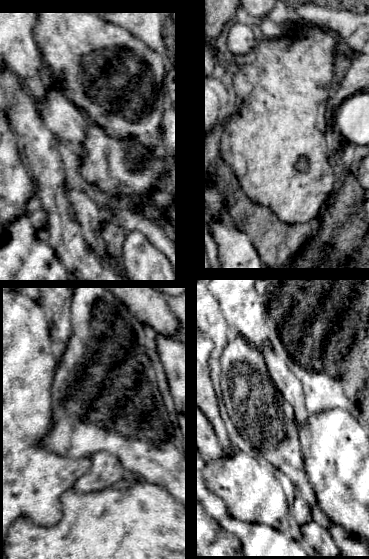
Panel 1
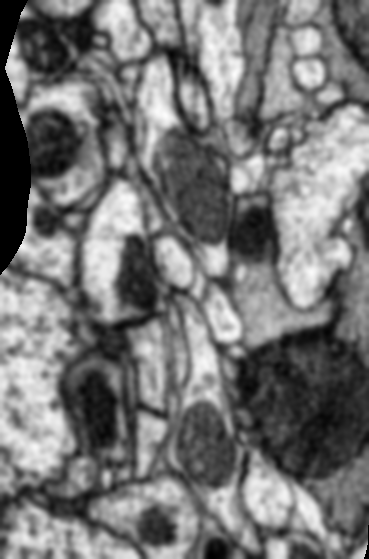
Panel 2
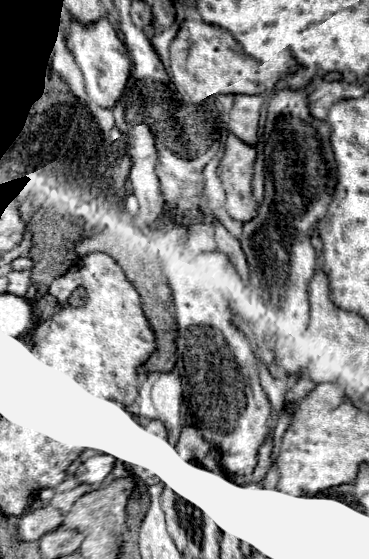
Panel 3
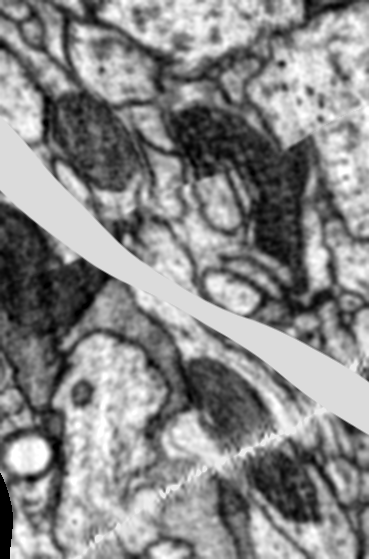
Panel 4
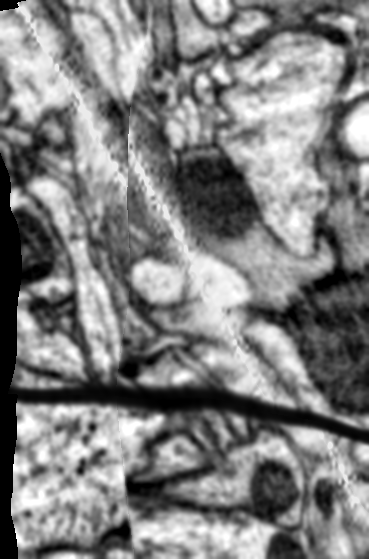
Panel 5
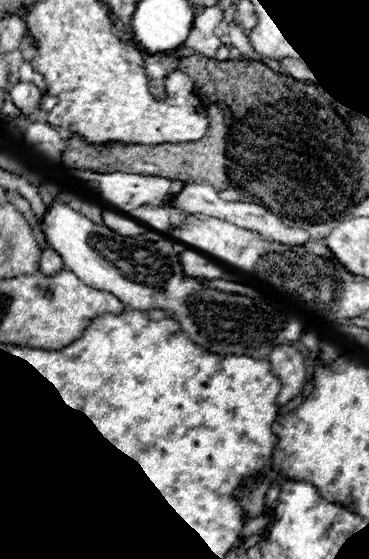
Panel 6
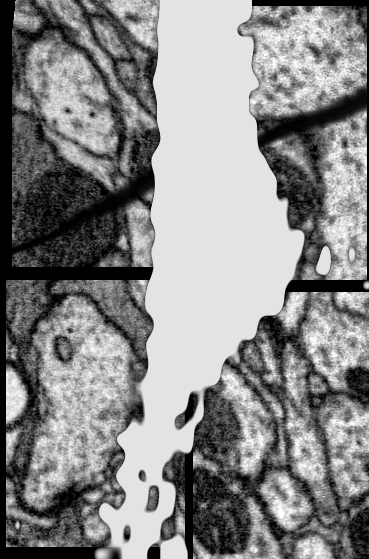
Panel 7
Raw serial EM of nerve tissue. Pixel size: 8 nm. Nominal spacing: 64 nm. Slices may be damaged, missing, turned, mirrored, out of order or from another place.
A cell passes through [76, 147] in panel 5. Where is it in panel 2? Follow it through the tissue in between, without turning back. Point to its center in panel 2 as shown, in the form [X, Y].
[191, 182]

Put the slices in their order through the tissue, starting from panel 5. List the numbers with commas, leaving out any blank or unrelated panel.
5, 2, 6, 3, 4, 7, 1

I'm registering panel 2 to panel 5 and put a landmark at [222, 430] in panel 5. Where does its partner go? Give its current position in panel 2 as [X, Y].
[123, 462]

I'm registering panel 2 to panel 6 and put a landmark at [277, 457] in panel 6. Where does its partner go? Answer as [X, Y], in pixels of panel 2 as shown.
[0, 511]

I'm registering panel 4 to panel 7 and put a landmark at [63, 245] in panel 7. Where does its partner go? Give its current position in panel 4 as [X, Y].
[52, 299]

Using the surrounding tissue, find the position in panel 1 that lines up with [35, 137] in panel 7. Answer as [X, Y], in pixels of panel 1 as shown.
[363, 401]

